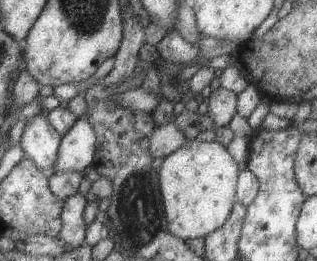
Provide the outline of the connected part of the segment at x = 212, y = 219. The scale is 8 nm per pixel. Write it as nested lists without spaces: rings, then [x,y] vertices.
[[[186,139],[180,148],[165,156],[157,170],[157,179],[164,211],[162,222],[167,231],[185,241],[202,238],[224,224],[235,203],[238,173],[226,147],[215,141]]]

